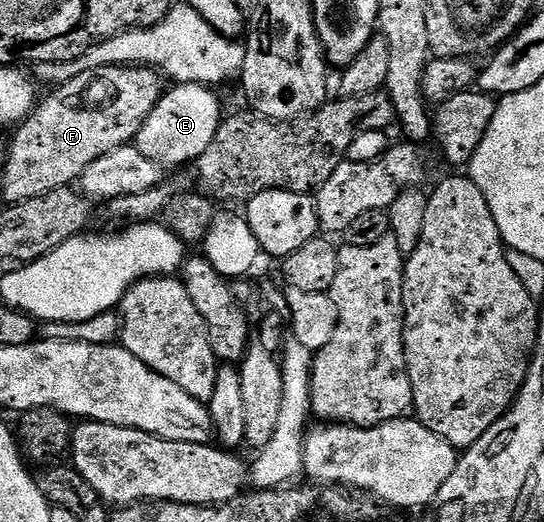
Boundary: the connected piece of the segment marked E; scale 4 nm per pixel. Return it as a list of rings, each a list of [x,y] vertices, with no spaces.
[[[188,82],[175,84],[172,88],[163,92],[156,107],[152,107],[148,119],[144,119],[144,127],[140,127],[136,138],[136,147],[157,165],[189,166],[197,157],[204,155],[204,151],[208,151],[208,143],[216,139],[216,131],[224,120],[224,112],[214,94],[217,92],[209,85]]]

